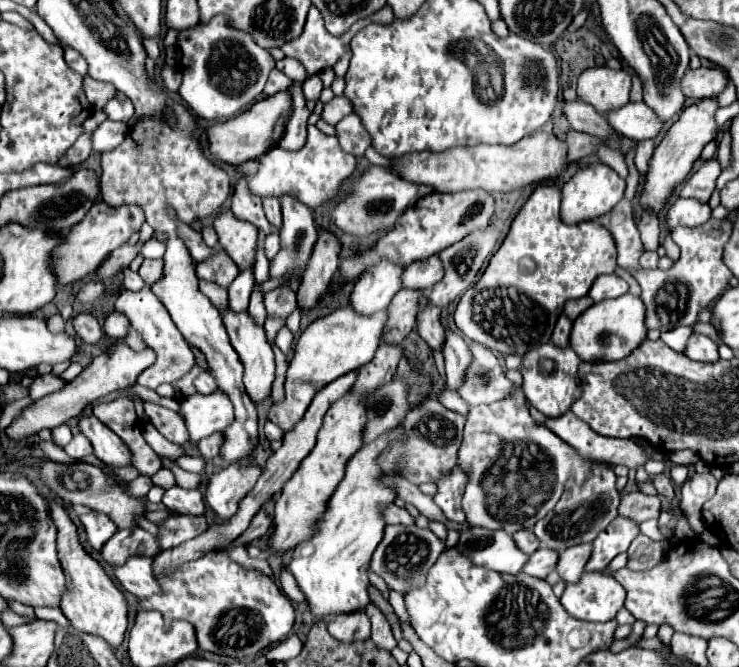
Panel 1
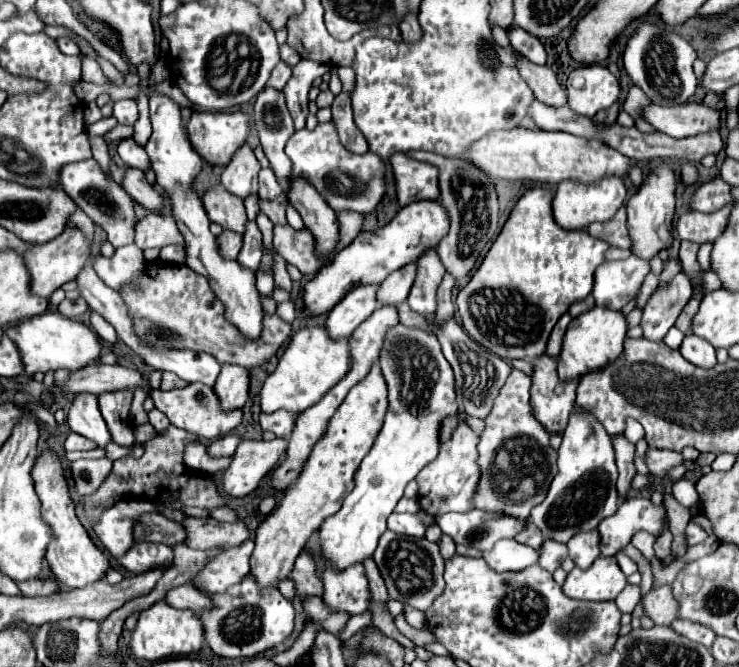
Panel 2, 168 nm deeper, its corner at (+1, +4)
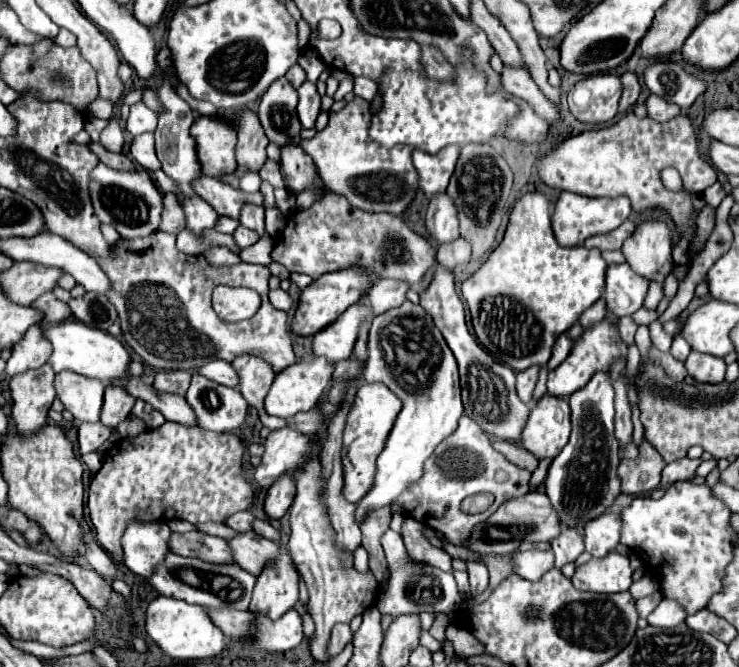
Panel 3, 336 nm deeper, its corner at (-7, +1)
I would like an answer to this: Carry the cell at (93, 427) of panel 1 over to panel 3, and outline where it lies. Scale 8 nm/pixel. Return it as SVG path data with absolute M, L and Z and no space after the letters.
M61 371L55 375L55 391L59 401L79 421L99 421L103 389L105 385L101 381L81 377L73 371Z

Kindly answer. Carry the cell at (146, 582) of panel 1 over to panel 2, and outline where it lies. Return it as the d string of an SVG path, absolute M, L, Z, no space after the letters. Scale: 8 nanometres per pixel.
M191 584L167 590L167 594L163 596L163 602L167 602L173 608L189 608L193 612L201 612L211 606L211 602L201 592L197 592Z

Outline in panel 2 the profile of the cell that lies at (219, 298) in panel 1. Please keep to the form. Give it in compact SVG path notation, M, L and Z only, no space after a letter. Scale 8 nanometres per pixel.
M147 214L141 218L135 226L135 246L145 248L163 248L167 244L181 244L185 246L183 234L179 232L173 216L159 216L159 214Z

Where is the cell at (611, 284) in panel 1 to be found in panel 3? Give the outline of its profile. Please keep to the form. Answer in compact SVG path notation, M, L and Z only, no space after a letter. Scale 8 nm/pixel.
M629 263L609 265L605 273L605 301L609 309L617 315L633 315L641 309L643 299L647 295L649 281L637 275Z

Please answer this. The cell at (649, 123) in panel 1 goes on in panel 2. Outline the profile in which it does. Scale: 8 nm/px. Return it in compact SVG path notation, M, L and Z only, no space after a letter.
M695 102L679 106L649 104L641 108L641 118L647 120L655 130L673 138L693 136L711 128L719 128L719 114L713 108Z

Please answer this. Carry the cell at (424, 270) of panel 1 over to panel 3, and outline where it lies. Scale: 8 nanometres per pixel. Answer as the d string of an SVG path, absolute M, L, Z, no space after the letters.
M395 279L377 281L377 285L373 285L367 295L373 315L385 313L387 309L391 309L395 305L401 305L401 301L405 301L407 289L409 289L409 285L403 281L395 281Z

